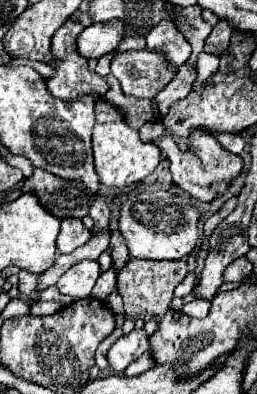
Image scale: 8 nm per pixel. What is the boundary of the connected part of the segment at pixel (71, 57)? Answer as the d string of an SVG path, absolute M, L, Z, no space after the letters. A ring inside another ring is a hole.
M66 21L52 37L52 57L54 57L54 61L50 65L54 67L56 73L46 79L46 85L48 85L48 91L54 97L72 99L72 97L80 97L80 95L88 93L88 95L94 95L94 99L98 99L98 97L104 97L104 93L108 91L106 79L100 77L96 71L90 71L88 61L84 57L80 57L80 53L76 49L76 37L78 37L80 29L84 29L80 23Z

